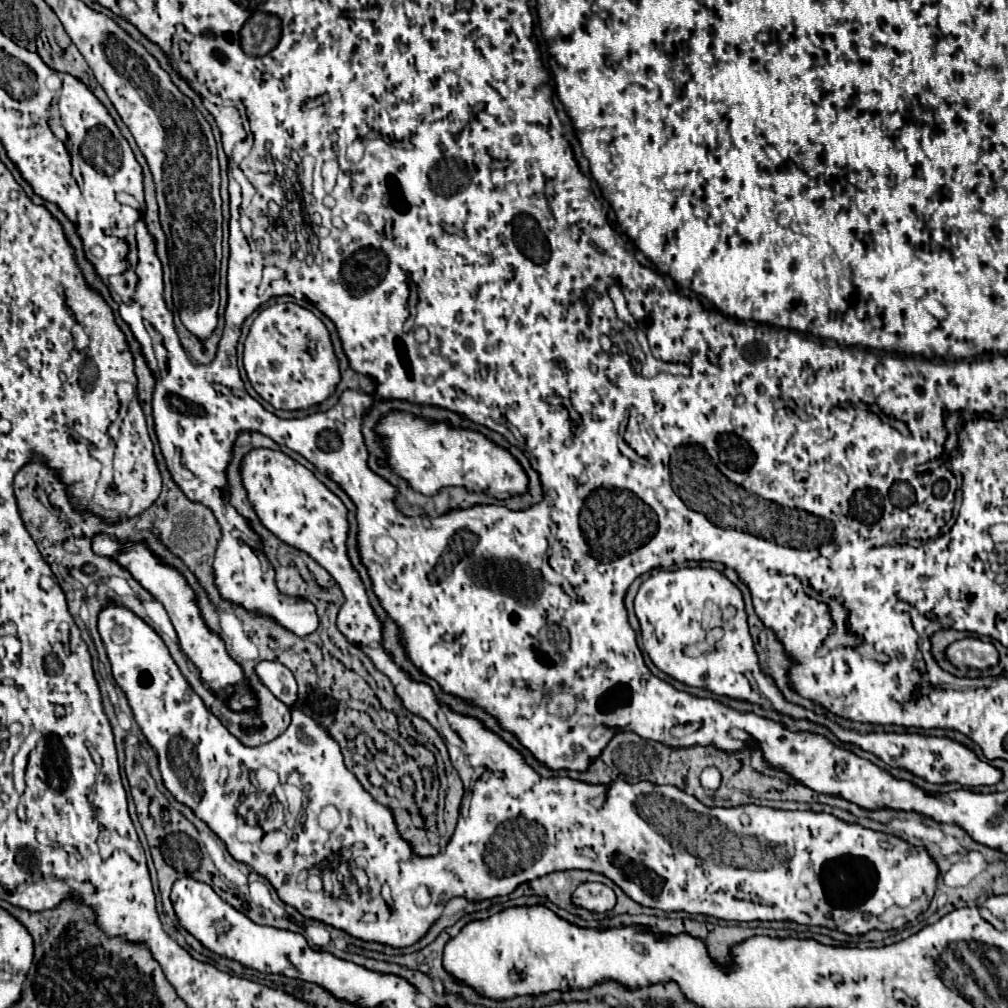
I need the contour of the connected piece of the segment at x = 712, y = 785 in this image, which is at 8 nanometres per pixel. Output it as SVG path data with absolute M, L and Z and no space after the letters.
M715 767L705 768L700 775L700 783L704 789L715 791L720 787L722 776Z

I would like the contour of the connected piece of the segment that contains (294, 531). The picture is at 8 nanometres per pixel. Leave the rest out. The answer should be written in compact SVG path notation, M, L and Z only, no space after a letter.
M254 449L242 461L242 479L254 511L260 521L284 543L308 553L318 561L340 585L344 604L337 615L337 627L350 643L370 645L382 640L382 623L378 621L364 583L348 559L346 539L350 533L348 509L344 503L314 477L310 469L296 463L282 451Z

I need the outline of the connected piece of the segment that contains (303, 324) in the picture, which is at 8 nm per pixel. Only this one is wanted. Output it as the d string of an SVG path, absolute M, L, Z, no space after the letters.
M276 303L260 311L244 341L244 369L254 391L274 409L284 411L320 405L340 383L340 367L326 325L296 303Z

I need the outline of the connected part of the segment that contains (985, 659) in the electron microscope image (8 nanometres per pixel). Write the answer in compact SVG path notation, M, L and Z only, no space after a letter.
M972 637L952 643L948 647L946 655L960 669L966 669L966 667L986 669L986 667L992 667L998 663L996 647L992 643L984 643L980 639L972 639Z

